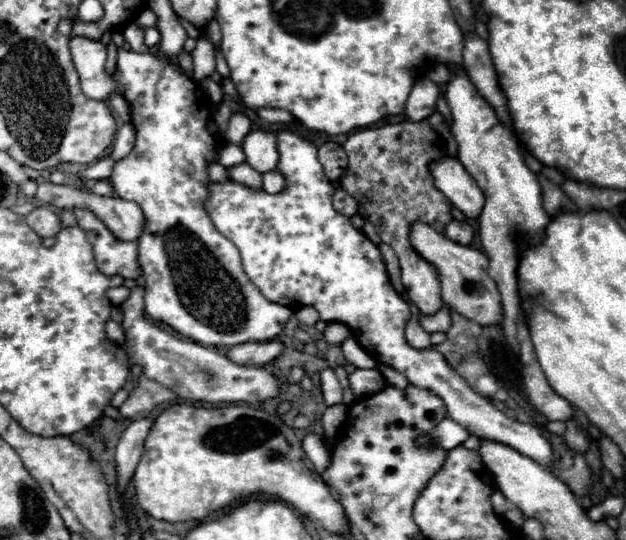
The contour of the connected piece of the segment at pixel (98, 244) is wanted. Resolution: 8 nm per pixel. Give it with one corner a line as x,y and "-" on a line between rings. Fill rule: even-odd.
73,210
77,216
77,224
83,232
87,232
87,240
93,246
97,268
103,274
119,274
123,278
139,278
141,266
137,260
137,242
121,242
117,240
107,226
91,212

